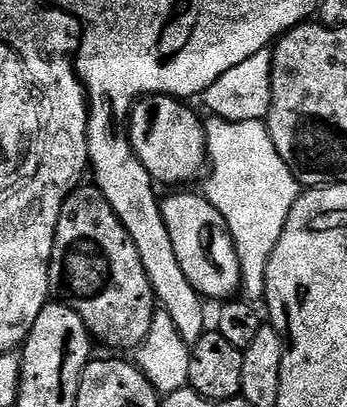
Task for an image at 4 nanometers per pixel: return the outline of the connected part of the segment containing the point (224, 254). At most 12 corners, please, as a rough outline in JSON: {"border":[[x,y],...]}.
{"border":[[206,196],[159,207],[185,279],[200,297],[234,298],[241,255]]}

